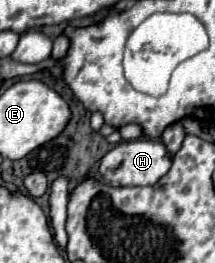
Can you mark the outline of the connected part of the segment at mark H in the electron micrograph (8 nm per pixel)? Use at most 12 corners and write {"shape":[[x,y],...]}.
{"shape":[[160,140],[120,142],[98,166],[106,186],[150,186],[170,170]]}

